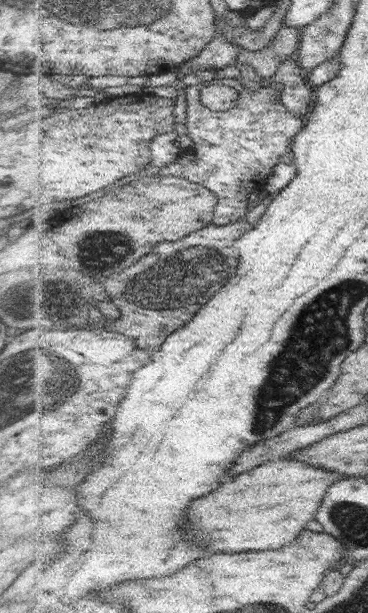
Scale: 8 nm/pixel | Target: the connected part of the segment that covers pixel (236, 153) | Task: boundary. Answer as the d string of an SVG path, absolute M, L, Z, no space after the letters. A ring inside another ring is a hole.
M208 66L205 69L204 81L199 86L189 88L188 117L185 122L190 144L187 144L182 155L169 166L159 170L157 176L177 176L187 178L193 183L213 189L220 198L216 208L213 224L228 225L241 220L252 210L250 202L252 192L265 188L276 166L292 151L294 138L306 127L307 119L300 114L292 113L283 104L282 92L275 86L263 85L260 89L250 90L241 84L241 74L234 66Z

